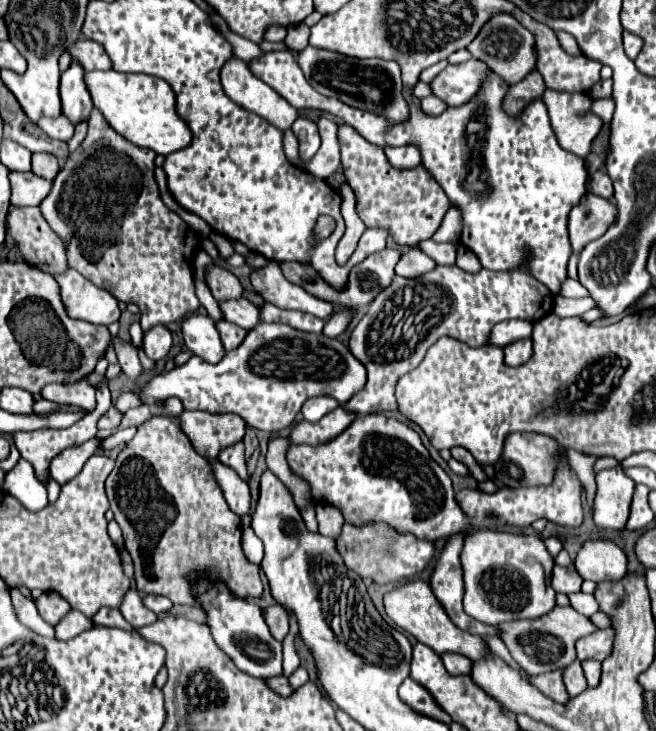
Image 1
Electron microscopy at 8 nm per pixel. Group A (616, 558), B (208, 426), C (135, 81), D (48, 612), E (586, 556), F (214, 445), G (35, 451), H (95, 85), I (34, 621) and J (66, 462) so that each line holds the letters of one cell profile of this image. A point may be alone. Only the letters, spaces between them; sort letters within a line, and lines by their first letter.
A E
B F
C H
D
G
I
J

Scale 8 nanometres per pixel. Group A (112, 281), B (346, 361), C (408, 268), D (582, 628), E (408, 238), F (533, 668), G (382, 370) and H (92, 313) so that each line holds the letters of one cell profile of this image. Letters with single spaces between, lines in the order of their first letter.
A
B
C
D F
E
G
H

